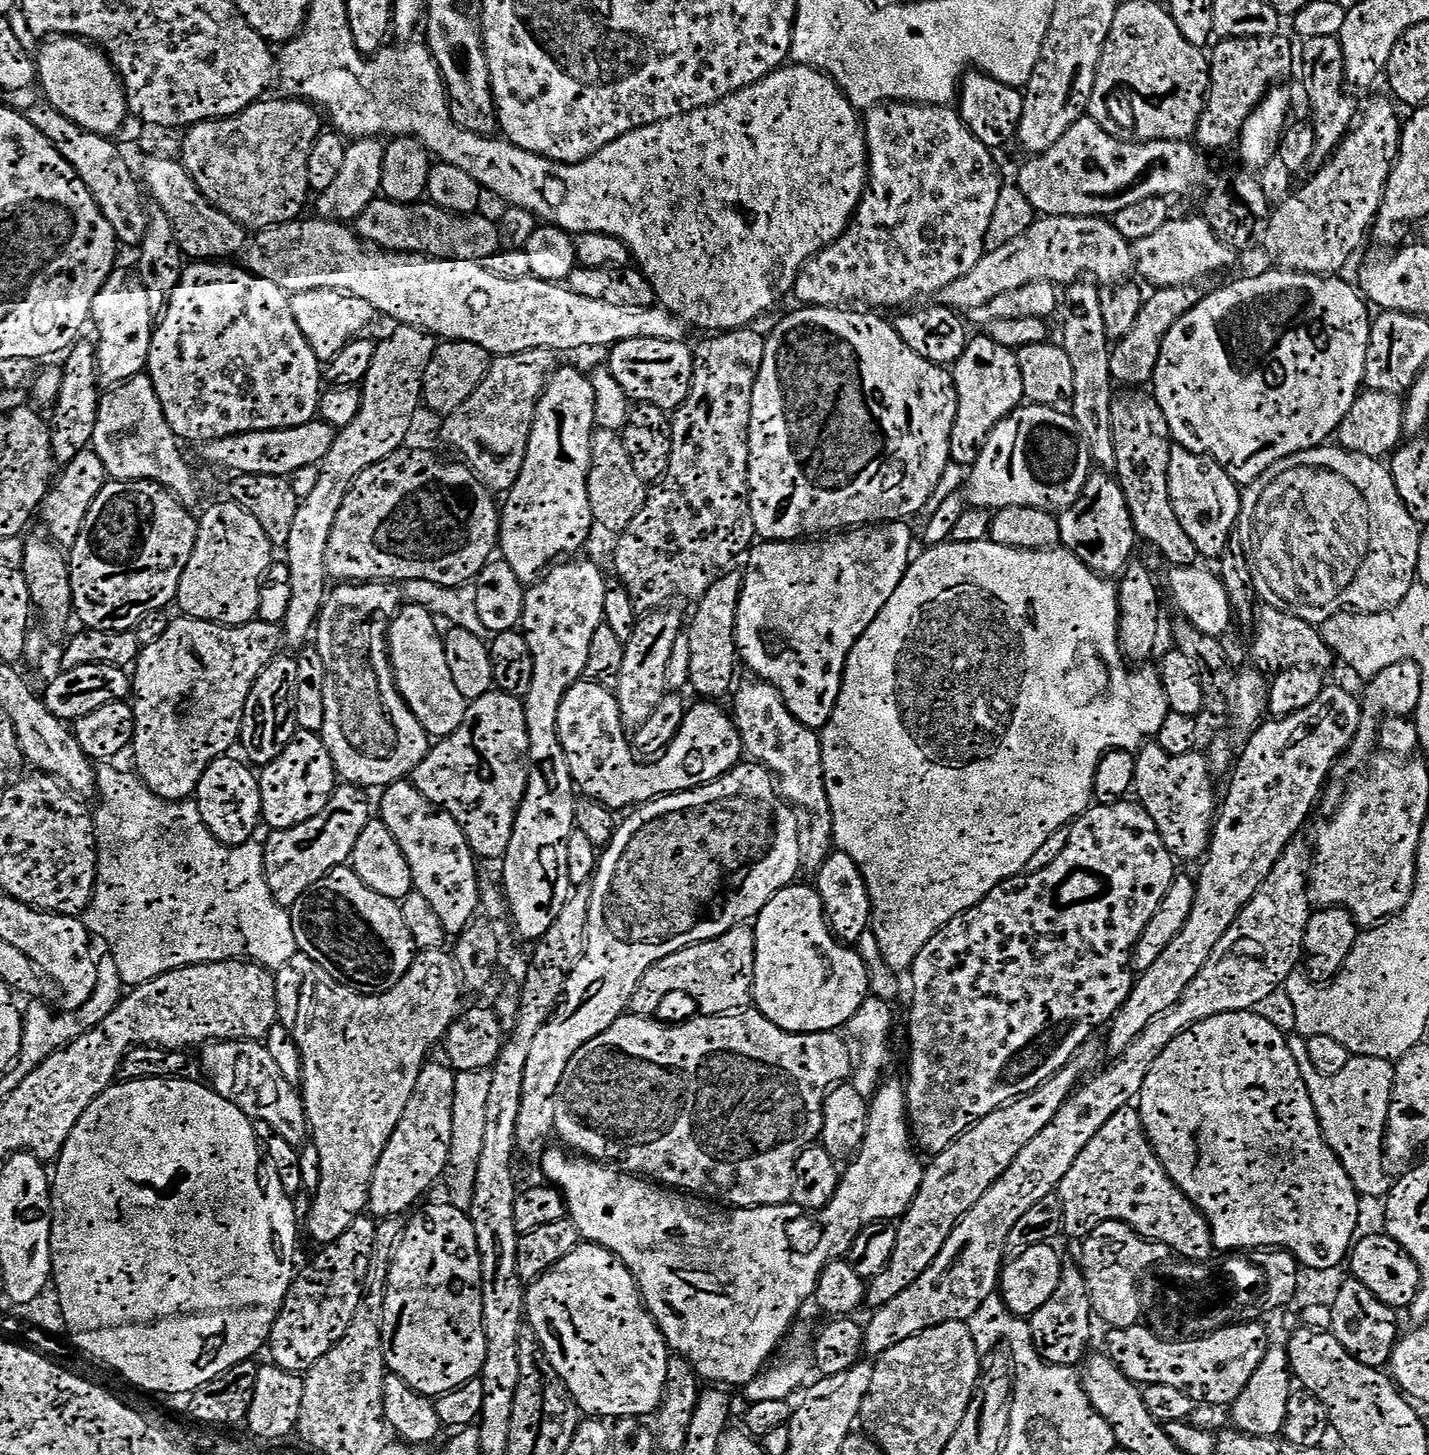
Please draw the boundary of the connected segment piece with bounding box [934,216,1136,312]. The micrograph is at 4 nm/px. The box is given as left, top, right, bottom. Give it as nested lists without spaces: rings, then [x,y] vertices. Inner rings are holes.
[[[1042,216],[1035,219],[1021,236],[997,245],[995,249],[984,258],[979,257],[969,274],[964,274],[962,278],[936,292],[935,303],[958,312],[969,312],[984,307],[996,296],[1034,281],[1068,286],[1089,276],[1102,284],[1121,282],[1136,268],[1131,241],[1103,217]]]

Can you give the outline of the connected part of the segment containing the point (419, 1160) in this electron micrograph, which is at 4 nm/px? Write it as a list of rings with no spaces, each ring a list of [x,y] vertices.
[[[442,1065],[431,1066],[425,1067],[420,1075],[422,1100],[418,1108],[405,1113],[400,1120],[376,1167],[370,1204],[373,1209],[376,1207],[377,1217],[396,1216],[399,1212],[408,1211],[416,1200],[420,1198],[422,1200],[427,1195],[433,1182],[439,1178],[449,1162],[451,1145],[449,1141],[452,1139],[452,1121],[458,1084],[450,1077],[444,1077]]]

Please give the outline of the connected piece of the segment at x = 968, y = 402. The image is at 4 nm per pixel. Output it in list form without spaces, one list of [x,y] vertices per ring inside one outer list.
[[[986,334],[969,339],[963,356],[954,363],[951,372],[954,376],[952,384],[955,393],[962,403],[951,430],[953,447],[958,449],[973,442],[976,428],[986,418],[990,424],[996,424],[1019,407],[1023,399],[1024,384],[1021,382],[1019,363],[1013,351],[995,343]]]

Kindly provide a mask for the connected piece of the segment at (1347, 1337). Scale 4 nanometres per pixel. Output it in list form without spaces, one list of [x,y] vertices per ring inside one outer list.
[[[1348,1278],[1338,1295],[1334,1313],[1336,1317],[1332,1320],[1333,1326],[1331,1325],[1334,1335],[1352,1356],[1375,1368],[1381,1367],[1382,1363],[1385,1365],[1391,1359],[1392,1351],[1400,1337],[1399,1313],[1396,1308],[1381,1302],[1362,1281]]]

